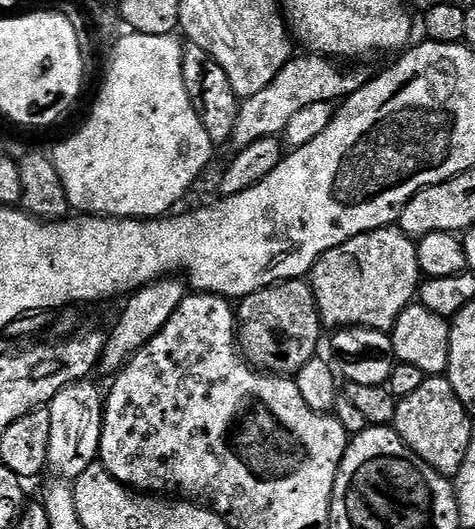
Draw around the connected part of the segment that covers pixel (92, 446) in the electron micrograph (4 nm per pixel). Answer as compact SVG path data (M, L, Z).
M91 380L76 381L54 395L47 406L50 415L50 445L48 447L48 469L56 472L61 481L75 482L86 471L86 467L97 464L100 455L100 440L104 426L105 394L100 393Z

